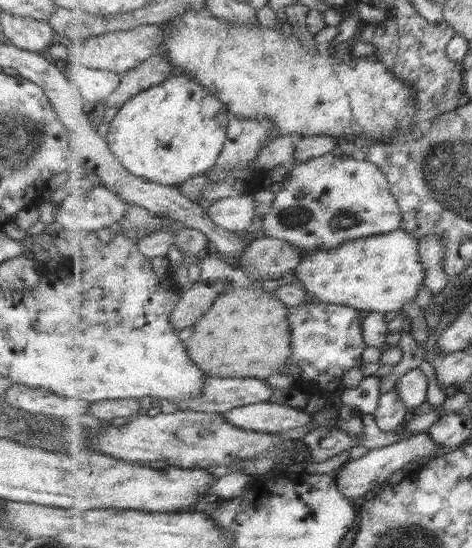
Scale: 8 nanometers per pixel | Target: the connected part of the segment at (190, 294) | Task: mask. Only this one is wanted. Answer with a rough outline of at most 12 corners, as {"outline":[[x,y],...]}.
{"outline":[[212,286],[188,289],[174,310],[177,332],[194,326],[221,296]]}

